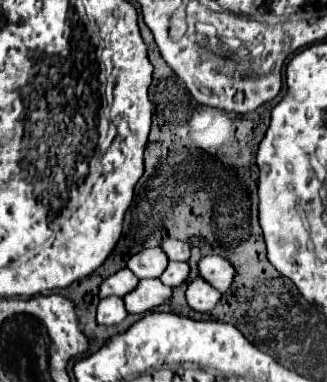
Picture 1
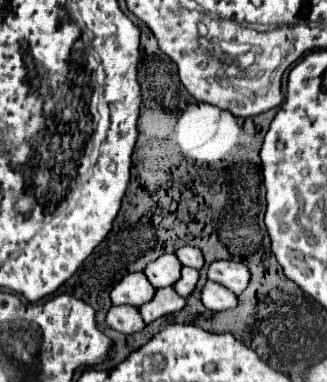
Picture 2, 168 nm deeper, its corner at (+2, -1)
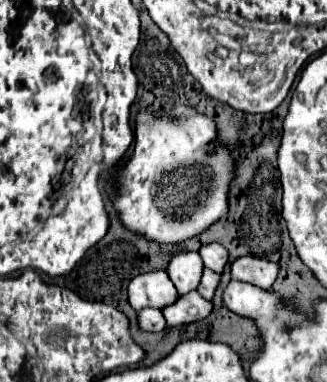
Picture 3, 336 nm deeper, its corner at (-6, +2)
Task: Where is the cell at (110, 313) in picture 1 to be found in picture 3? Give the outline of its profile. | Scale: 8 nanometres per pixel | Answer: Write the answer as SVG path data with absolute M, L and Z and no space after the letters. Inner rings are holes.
M148 307L148 309L142 309L140 313L138 313L138 323L140 323L140 329L144 329L144 331L162 331L164 327L166 327L166 321L164 321L164 317L162 317L162 311L160 309L152 309L152 307Z

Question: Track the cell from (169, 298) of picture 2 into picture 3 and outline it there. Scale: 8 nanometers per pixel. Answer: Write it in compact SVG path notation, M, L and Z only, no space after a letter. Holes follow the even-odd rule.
M192 291L188 295L182 295L174 305L164 307L162 313L168 327L188 325L188 323L206 319L212 313L212 301L206 301L204 297L200 297L198 291Z

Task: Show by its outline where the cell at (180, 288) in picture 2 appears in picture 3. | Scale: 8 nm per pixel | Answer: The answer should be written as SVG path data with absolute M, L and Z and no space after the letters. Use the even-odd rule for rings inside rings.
M204 269L202 281L200 281L200 285L198 285L198 293L200 293L204 299L210 301L210 299L214 297L214 291L216 291L218 283L220 283L220 275L218 275L218 273L212 273L210 269Z

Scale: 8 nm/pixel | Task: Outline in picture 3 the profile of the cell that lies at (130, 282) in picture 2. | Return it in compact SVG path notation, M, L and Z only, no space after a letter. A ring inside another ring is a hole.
M152 271L152 273L142 273L132 279L128 287L128 297L130 297L130 305L136 311L140 311L146 307L164 309L176 303L176 297L180 295L176 287L172 285L166 271Z

